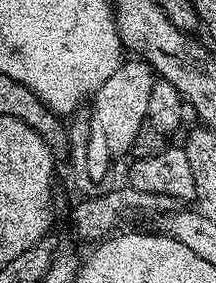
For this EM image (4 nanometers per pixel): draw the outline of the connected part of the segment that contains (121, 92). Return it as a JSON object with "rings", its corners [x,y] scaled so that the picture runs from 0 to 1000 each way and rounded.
{"rings":[[[583,208],[569,212],[565,233],[454,314],[449,329],[431,332],[435,375],[407,403],[417,466],[449,495],[454,484],[472,495],[472,512],[500,537],[597,544],[639,456],[676,428],[685,336],[704,336],[713,293],[704,247],[671,216]]]}

